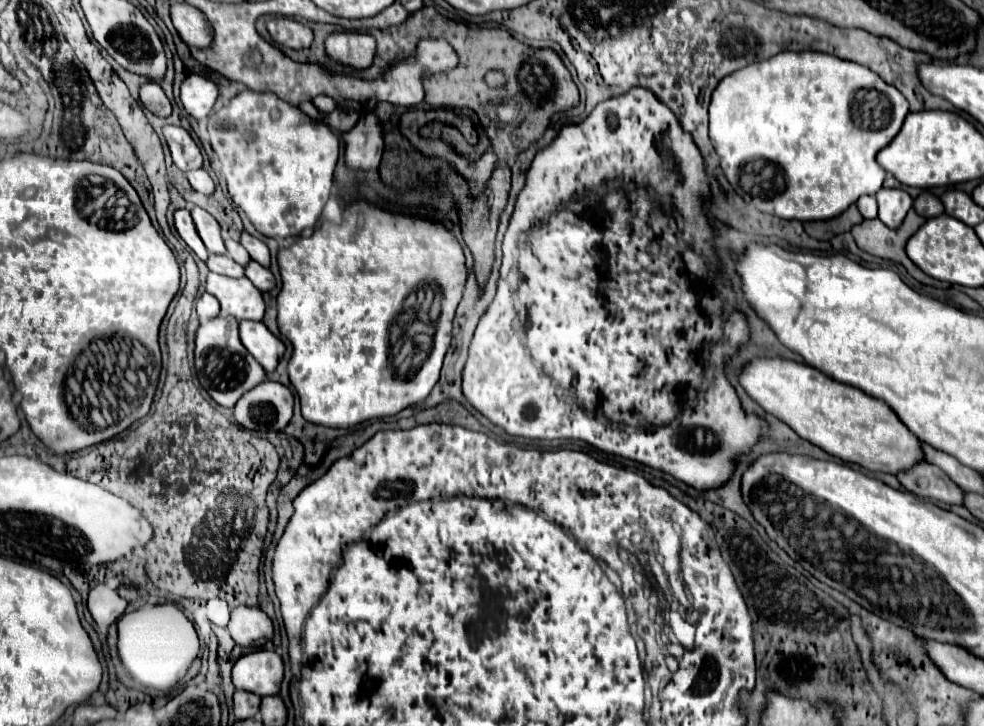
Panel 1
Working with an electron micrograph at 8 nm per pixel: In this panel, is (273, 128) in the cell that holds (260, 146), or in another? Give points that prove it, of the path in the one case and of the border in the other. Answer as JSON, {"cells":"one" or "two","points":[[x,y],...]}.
{"cells":"one","points":[[263,135]]}

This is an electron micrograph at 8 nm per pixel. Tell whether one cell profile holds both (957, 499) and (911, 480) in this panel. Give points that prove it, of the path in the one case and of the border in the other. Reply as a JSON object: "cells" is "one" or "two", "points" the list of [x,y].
{"cells":"one","points":[[918,491]]}

